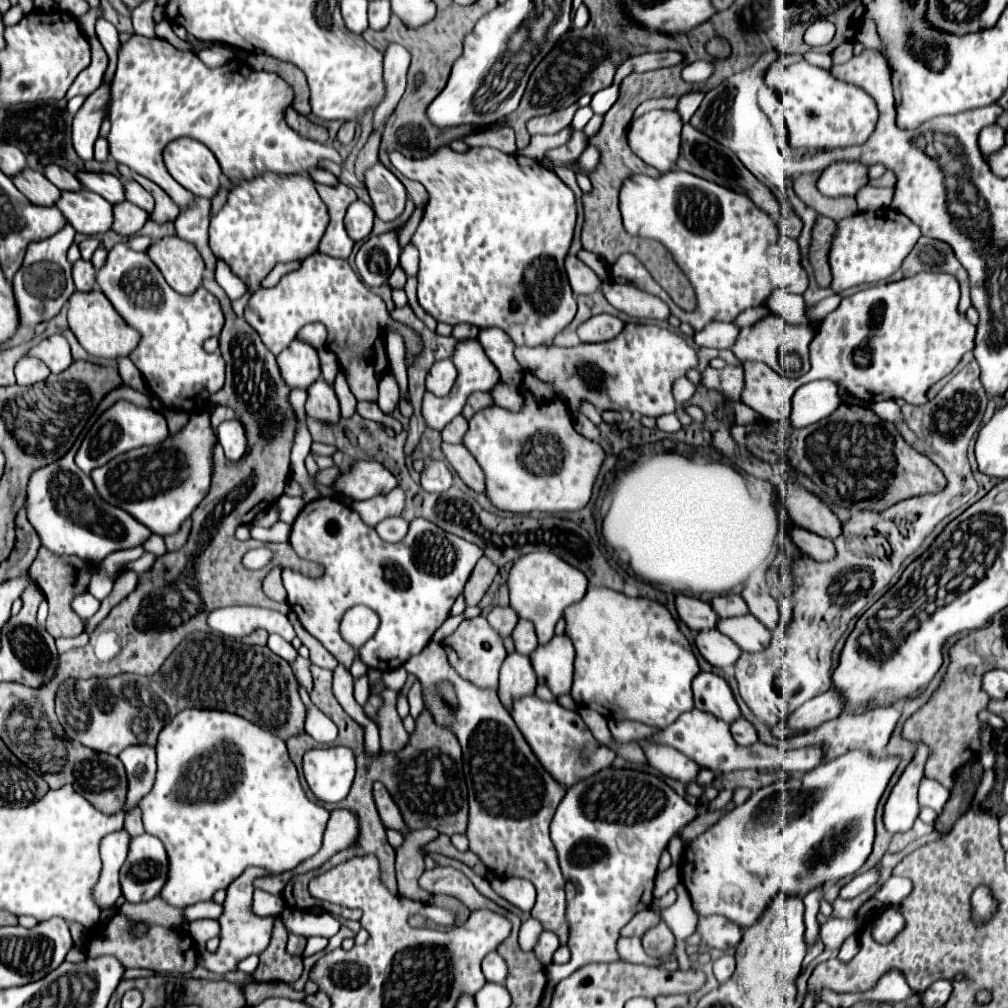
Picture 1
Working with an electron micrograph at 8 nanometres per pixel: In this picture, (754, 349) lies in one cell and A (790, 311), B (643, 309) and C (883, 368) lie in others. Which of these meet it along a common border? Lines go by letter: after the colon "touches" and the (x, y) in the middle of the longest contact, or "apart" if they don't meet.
A: touches (789, 322)
B: apart
C: touches (809, 361)

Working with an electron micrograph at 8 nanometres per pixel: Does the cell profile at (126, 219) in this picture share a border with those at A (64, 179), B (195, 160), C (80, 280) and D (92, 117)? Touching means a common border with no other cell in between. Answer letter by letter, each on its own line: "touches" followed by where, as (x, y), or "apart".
A: apart
B: apart
C: apart
D: apart

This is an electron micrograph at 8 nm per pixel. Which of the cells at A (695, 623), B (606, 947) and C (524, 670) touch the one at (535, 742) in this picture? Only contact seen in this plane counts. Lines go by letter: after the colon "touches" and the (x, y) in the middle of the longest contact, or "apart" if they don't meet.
A: apart
B: touches (588, 777)
C: touches (518, 699)

